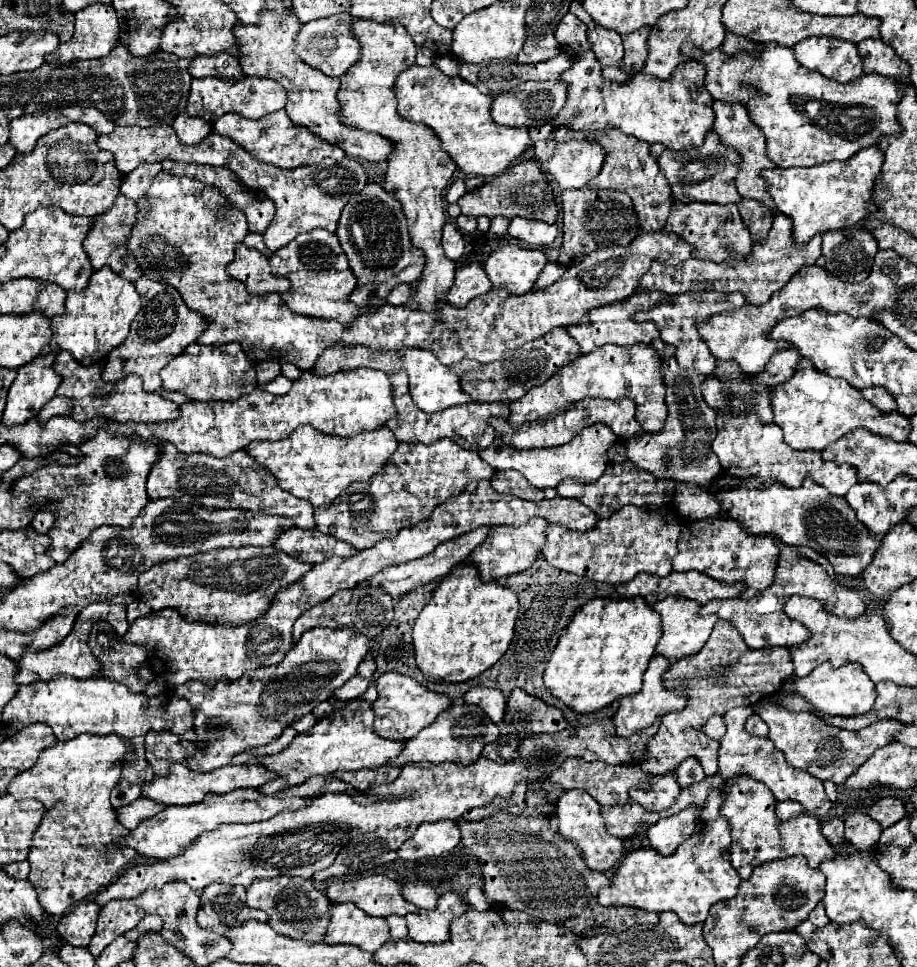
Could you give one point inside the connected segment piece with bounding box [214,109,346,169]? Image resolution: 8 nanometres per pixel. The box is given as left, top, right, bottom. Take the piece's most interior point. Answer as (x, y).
(274, 139)

